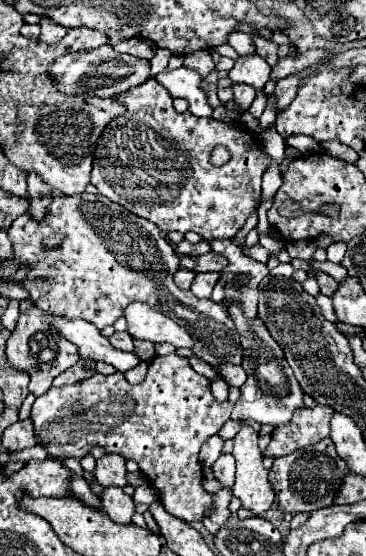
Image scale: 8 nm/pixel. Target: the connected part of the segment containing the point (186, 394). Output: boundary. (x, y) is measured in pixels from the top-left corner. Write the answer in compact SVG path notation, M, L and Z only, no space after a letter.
M177 354L157 356L149 364L149 372L143 384L131 386L121 372L111 376L95 374L77 386L51 388L39 396L31 410L31 420L35 424L37 444L47 450L51 458L83 458L91 448L101 446L107 454L119 454L127 460L135 460L139 470L151 480L153 488L159 492L165 510L185 522L201 520L203 514L211 508L213 494L203 490L203 470L199 464L201 444L215 436L219 428L229 420L233 410L231 402L217 402L211 394L209 380L197 374L187 358Z

